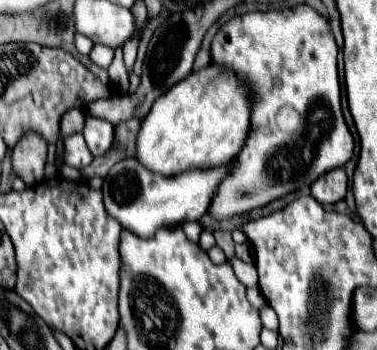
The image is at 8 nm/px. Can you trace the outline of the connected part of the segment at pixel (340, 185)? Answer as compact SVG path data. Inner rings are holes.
M333 169L333 171L325 173L323 177L319 177L311 185L311 195L323 205L337 203L337 201L345 199L345 195L347 195L347 173L343 169Z

